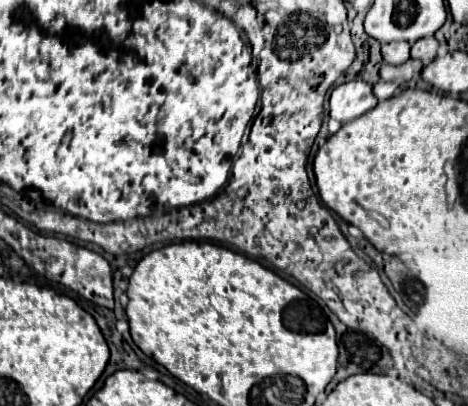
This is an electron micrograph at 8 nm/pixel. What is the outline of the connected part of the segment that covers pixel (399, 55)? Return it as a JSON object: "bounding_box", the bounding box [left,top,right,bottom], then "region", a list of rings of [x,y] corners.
{"bounding_box":[382,42,410,64],"region":[[[408,42],[382,44],[382,58],[388,64],[402,64],[410,58],[410,44]]]}

